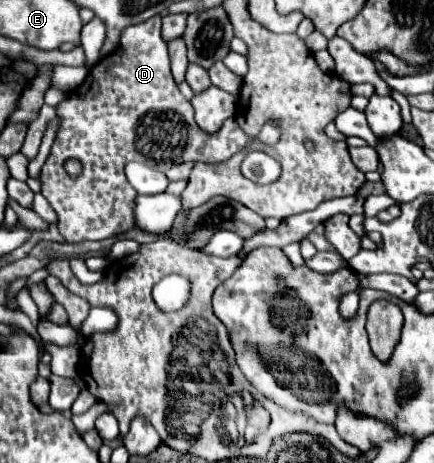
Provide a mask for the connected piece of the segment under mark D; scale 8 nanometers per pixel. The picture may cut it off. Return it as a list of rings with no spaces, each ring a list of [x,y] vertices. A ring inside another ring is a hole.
[[[152,16],[142,24],[134,24],[122,30],[120,48],[100,58],[90,70],[86,80],[68,92],[66,100],[56,106],[56,116],[60,118],[60,126],[56,130],[56,138],[52,144],[52,152],[42,168],[40,184],[42,196],[58,214],[58,228],[64,238],[86,238],[86,240],[106,240],[116,234],[124,234],[134,228],[134,188],[126,184],[124,166],[132,160],[154,166],[162,172],[168,168],[194,160],[194,162],[224,162],[234,152],[242,150],[250,138],[242,132],[234,118],[226,120],[216,136],[206,136],[194,124],[194,108],[180,94],[178,86],[170,76],[170,58],[168,46],[160,36],[160,16]],[[66,160],[78,160],[82,164],[82,172],[72,178],[64,170]]]

